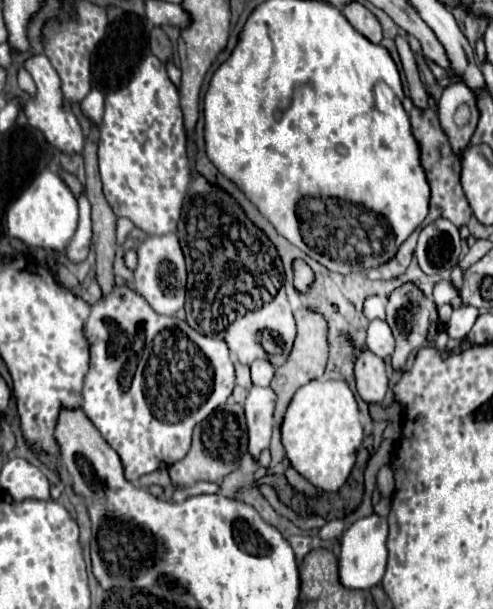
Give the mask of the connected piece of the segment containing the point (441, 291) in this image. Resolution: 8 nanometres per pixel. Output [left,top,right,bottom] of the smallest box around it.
[432,282,462,308]

